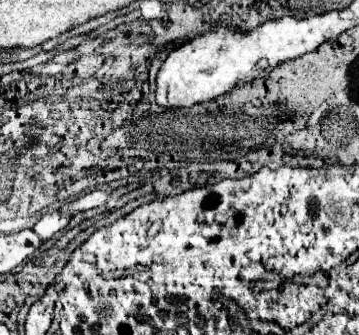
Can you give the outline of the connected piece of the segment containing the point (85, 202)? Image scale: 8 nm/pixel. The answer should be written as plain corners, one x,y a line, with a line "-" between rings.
95,190
95,191
92,191
92,192
88,193
88,194
86,194
86,195
84,195
84,196
78,198
77,200
73,201
73,202
76,202
76,204
78,204
78,208
80,208
80,210
78,210
78,212
62,212
62,214
66,214
66,215
70,214
70,215
74,216
74,215
76,215
76,214
79,213
79,212
86,211
86,210
89,210
89,209
92,209
92,208
96,208
96,207
103,206
103,205
105,205
105,204
107,203
108,199
109,199
109,196
108,196
107,194
105,194
104,192
102,192
102,191
100,191
100,190

